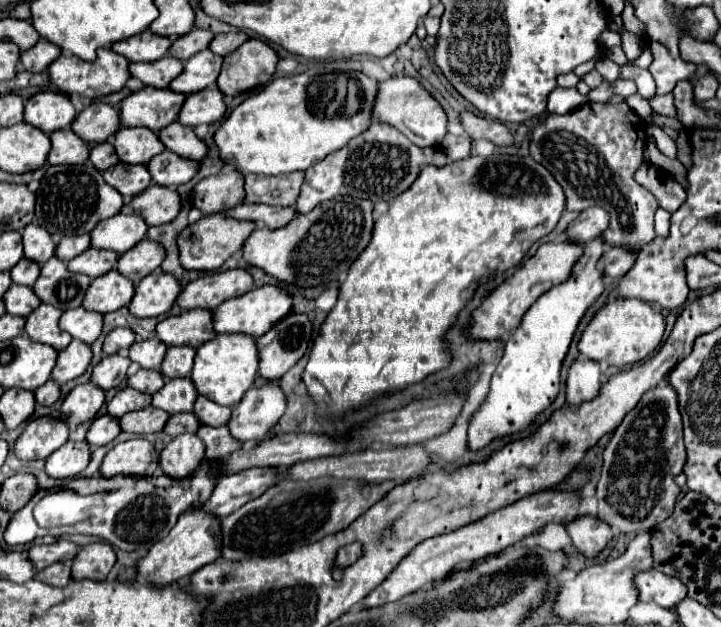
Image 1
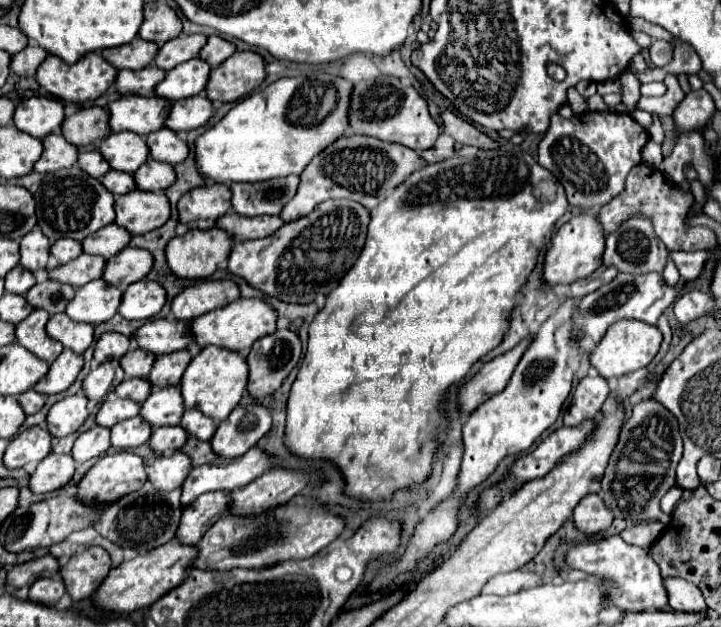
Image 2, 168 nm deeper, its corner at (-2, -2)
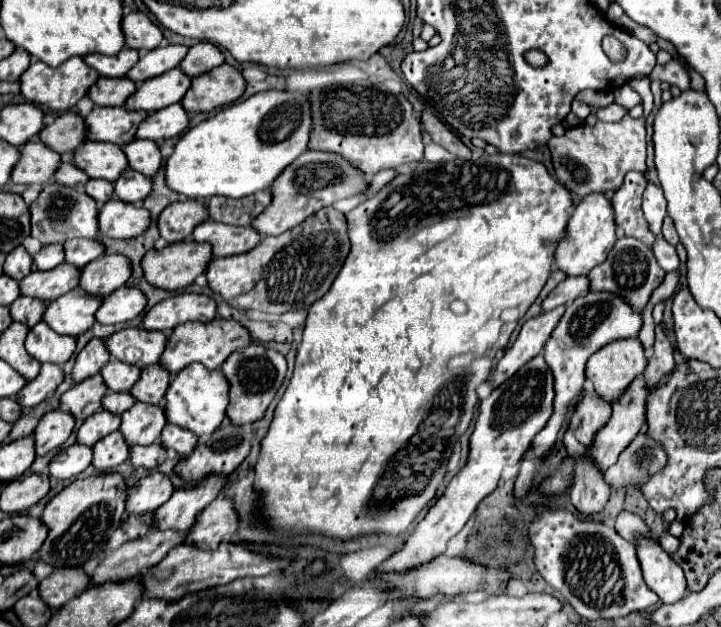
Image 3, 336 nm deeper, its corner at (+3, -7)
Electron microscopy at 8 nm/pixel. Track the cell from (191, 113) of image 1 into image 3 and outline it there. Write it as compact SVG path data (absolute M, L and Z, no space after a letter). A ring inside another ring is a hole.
M173 104L169 108L161 108L157 112L151 112L145 122L137 128L137 140L153 140L153 142L163 142L167 138L183 134L187 128L189 118L187 112L183 110L181 104Z

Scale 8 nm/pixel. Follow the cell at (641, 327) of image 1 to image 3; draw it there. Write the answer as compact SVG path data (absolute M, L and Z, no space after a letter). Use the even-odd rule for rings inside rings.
M637 338L617 340L603 346L587 362L587 378L593 382L595 392L605 402L615 402L627 386L643 374L647 358Z

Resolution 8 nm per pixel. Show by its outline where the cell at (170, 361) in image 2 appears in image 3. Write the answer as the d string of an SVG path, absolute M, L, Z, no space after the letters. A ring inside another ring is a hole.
M159 364L147 366L141 372L141 378L131 388L131 396L137 402L145 404L161 404L161 398L165 396L165 390L169 386L169 372L163 370Z

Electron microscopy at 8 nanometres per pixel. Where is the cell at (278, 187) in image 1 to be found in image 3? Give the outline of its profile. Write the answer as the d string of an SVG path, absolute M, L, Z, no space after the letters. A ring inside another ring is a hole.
M261 190L249 198L231 200L231 198L211 198L207 200L207 210L211 220L233 224L233 226L249 226L255 216L259 216L271 202L271 192Z

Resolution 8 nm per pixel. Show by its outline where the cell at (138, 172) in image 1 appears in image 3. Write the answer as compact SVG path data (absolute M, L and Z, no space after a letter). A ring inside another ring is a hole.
M89 180L85 184L85 192L99 204L103 206L107 200L111 200L115 194L113 194L113 184L107 182L107 180Z

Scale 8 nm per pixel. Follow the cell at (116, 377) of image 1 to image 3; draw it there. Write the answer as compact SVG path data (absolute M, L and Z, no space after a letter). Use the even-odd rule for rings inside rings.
M95 374L87 380L75 384L59 400L73 414L73 418L85 420L101 406L101 398L105 396L105 392L107 392L107 388L105 388L101 374Z

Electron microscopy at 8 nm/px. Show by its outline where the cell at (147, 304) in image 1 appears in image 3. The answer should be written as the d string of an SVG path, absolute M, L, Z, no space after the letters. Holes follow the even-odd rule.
M121 286L107 298L103 298L97 310L99 324L121 324L133 320L145 310L145 296L139 288Z

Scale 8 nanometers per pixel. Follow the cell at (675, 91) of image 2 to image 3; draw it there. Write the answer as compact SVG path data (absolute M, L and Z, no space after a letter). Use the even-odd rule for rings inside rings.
M615 103L596 110L598 120L603 122L617 122L621 120L626 113L628 113L628 110L625 107Z

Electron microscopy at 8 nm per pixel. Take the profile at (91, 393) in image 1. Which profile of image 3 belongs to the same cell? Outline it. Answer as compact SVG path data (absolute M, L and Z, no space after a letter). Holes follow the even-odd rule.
M61 410L47 412L39 420L33 432L37 456L45 456L47 452L59 448L71 436L73 426L75 426L75 418L69 412L61 412Z

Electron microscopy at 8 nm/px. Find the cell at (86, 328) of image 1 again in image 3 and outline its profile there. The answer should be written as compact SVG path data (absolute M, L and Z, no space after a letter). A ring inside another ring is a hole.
M39 322L29 330L25 350L41 364L65 364L75 352L75 340L69 336L59 336L45 322Z

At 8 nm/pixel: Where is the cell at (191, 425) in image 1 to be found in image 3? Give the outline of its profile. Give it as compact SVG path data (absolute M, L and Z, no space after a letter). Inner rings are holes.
M151 444L151 446L133 446L129 460L135 468L155 468L165 460L165 448L161 444Z

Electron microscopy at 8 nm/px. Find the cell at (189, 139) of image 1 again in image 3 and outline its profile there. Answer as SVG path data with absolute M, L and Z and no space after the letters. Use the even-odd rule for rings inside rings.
M133 140L129 142L129 146L123 146L121 150L127 156L129 168L145 174L147 178L151 178L161 166L161 152L157 144L151 140Z

